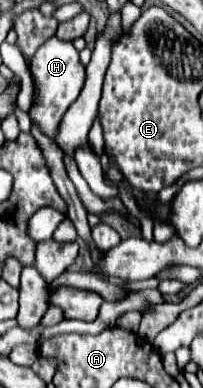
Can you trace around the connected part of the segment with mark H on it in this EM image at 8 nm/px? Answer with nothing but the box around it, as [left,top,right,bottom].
[29,36,85,140]

